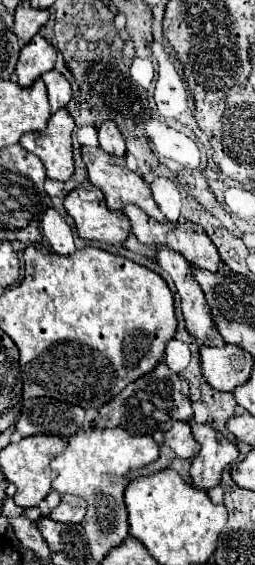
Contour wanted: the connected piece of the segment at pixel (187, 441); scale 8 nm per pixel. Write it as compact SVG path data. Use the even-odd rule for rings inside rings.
M174 422L174 426L164 434L164 438L166 444L174 450L176 458L194 458L200 450L186 422Z

